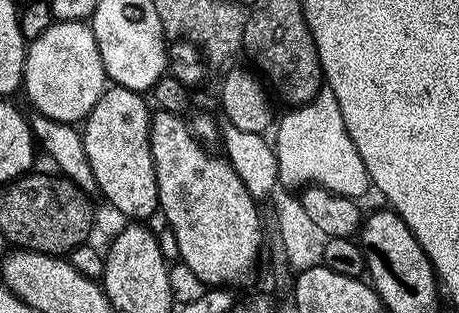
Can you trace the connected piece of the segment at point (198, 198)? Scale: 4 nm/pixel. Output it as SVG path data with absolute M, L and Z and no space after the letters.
M159 110L152 112L150 154L158 186L159 211L162 216L164 212L163 223L172 228L177 239L179 263L190 266L205 286L232 286L239 276L251 270L260 252L264 236L260 233L260 212L256 209L258 200L251 196L226 159L211 156L208 152L211 151L193 138L189 125L181 117Z

